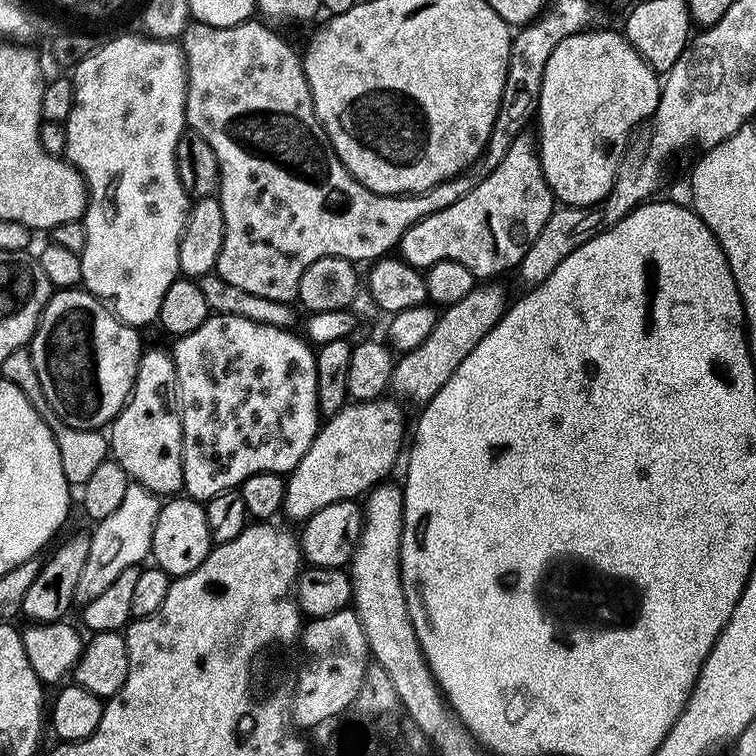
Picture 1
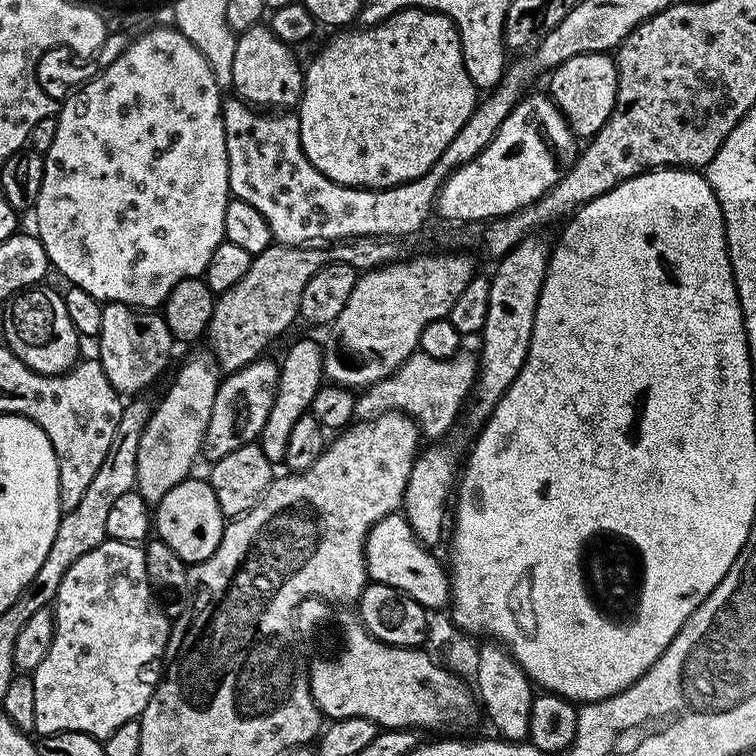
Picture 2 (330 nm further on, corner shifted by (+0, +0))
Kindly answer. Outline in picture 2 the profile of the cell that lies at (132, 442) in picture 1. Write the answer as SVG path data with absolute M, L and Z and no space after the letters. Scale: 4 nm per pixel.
M105 303L102 307L102 330L98 337L98 359L110 386L125 397L132 398L148 388L164 372L172 356L174 341L163 315L156 310L141 310L130 304Z

